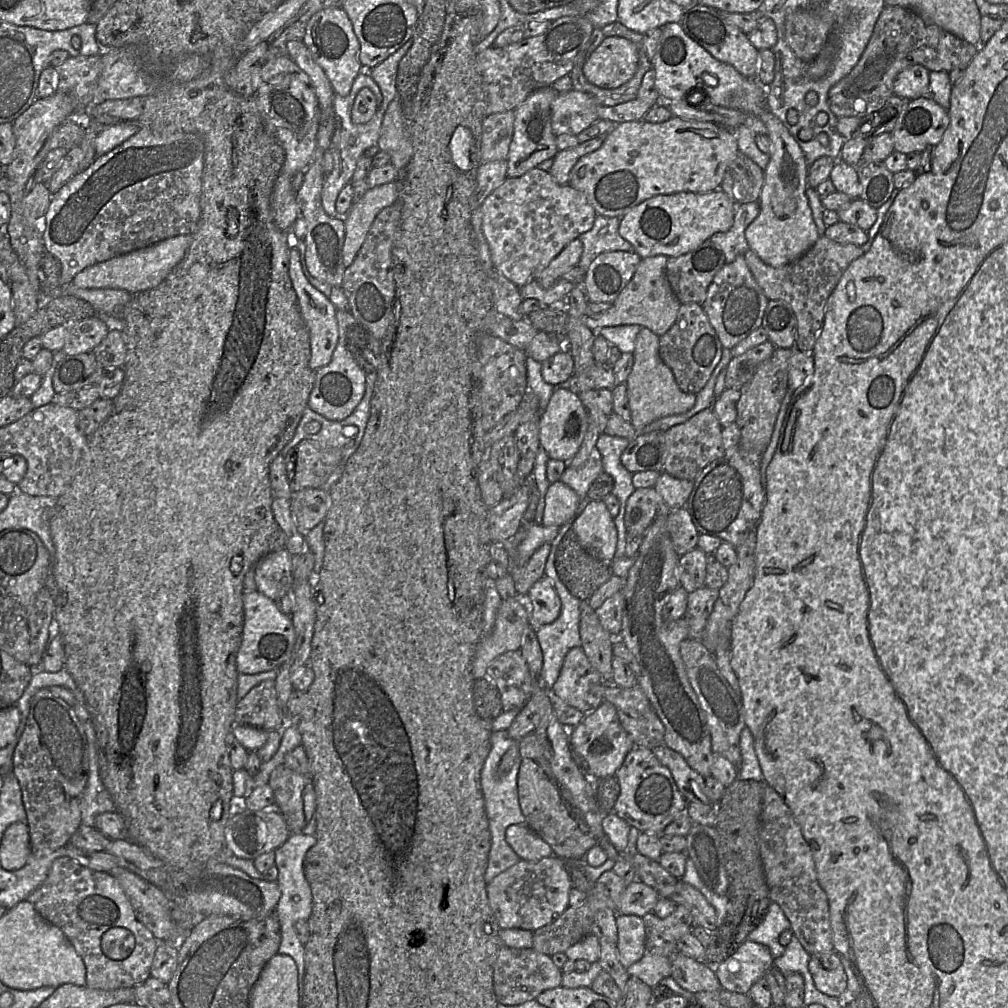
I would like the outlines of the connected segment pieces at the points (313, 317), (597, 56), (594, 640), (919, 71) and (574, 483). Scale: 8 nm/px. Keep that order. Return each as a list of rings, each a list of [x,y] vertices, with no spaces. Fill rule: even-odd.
[[[292,245],[289,251],[289,277],[292,287],[297,296],[297,303],[300,314],[306,324],[310,337],[310,360],[309,366],[314,372],[326,366],[332,359],[333,351],[339,339],[338,323],[336,319],[337,309],[330,298],[313,286],[306,277],[300,261],[298,249]]]
[[[607,37],[583,66],[585,78],[604,89],[615,89],[628,82],[638,68],[635,45],[622,37]]]
[[[581,601],[579,632],[581,647],[606,683],[612,683],[612,635],[606,631],[587,601]]]
[[[911,65],[905,68],[894,81],[894,95],[908,101],[928,95],[929,73],[922,65]]]
[[[594,447],[586,462],[578,468],[566,466],[561,481],[572,488],[581,500],[589,500],[587,492],[591,483],[604,472],[600,452]]]

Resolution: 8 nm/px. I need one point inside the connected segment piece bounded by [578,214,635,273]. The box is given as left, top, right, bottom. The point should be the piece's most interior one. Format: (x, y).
(604, 236)

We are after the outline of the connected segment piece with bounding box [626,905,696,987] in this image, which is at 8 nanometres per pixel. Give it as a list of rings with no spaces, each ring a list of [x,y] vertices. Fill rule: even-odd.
[[[677,905],[672,914],[659,918],[650,912],[642,917],[645,927],[645,950],[642,958],[627,967],[630,976],[637,977],[650,987],[661,983],[664,978],[671,976],[671,965],[678,952],[677,942],[685,934],[692,933],[696,926],[690,911],[683,905]]]

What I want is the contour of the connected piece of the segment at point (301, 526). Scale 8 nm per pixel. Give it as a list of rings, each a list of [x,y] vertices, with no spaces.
[[[305,488],[292,492],[290,502],[297,530],[306,536],[311,529],[324,522],[330,497],[327,489]]]

